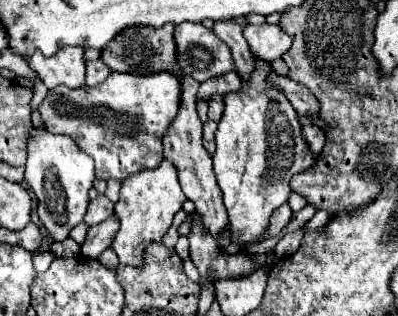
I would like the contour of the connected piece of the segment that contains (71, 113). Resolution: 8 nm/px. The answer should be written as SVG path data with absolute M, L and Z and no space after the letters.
M113 72L99 86L49 90L39 106L43 124L55 134L67 134L81 152L95 160L95 174L103 180L123 180L139 168L157 168L163 160L163 136L181 106L181 80L171 72L147 76Z

